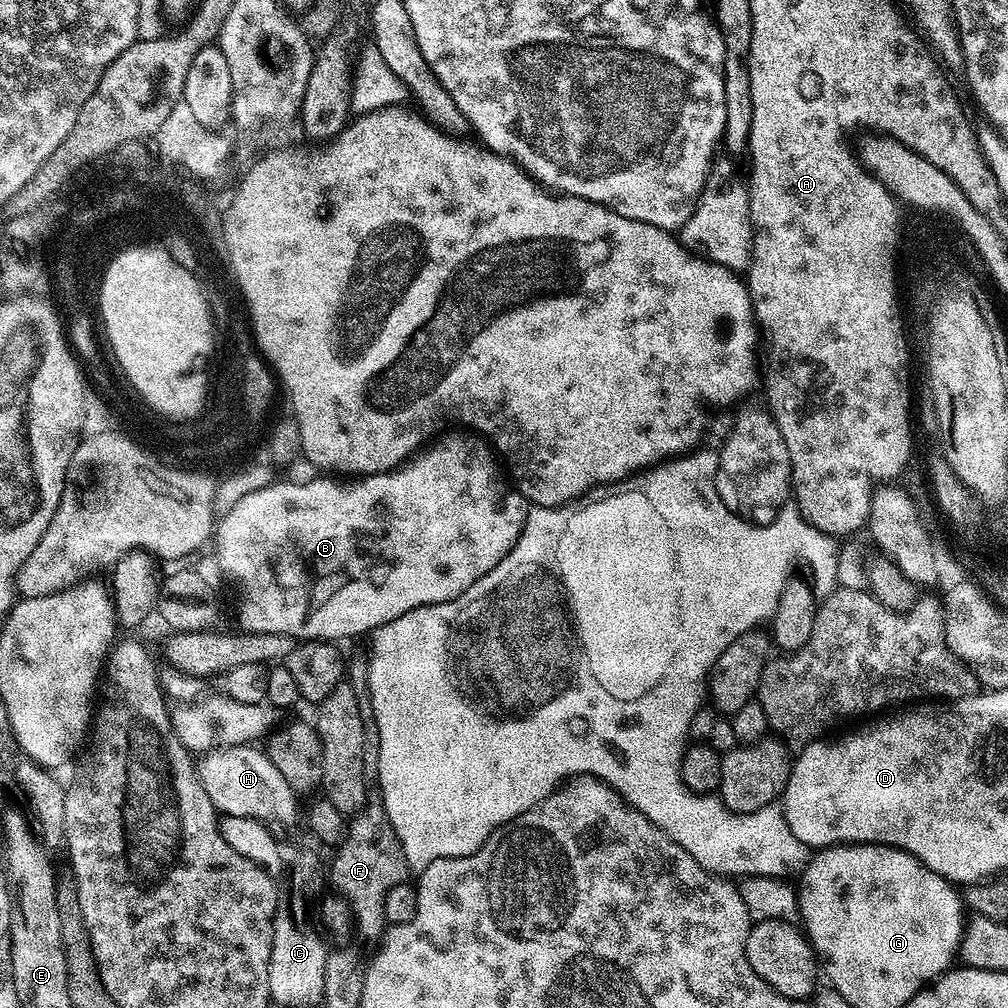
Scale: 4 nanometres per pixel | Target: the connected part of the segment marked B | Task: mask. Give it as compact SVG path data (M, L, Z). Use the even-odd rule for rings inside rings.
M448 430L437 435L431 443L421 447L415 455L390 472L379 472L373 476L359 478L328 479L332 480L317 478L312 482L306 482L304 486L287 482L272 483L268 488L246 494L237 504L223 513L224 518L221 522L219 519L214 532L216 560L220 563L221 570L236 580L237 586L240 587L239 627L243 631L286 634L298 642L306 640L341 642L340 640L346 639L347 636L360 636L363 632L371 634L386 622L394 622L394 618L402 618L402 614L418 606L450 602L466 590L470 590L470 586L474 586L478 578L490 574L490 570L494 570L494 566L498 566L498 562L502 562L502 558L510 554L510 550L522 534L530 507L524 495L516 491L506 479L493 449L479 435L468 430Z

